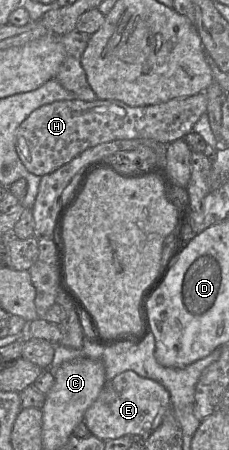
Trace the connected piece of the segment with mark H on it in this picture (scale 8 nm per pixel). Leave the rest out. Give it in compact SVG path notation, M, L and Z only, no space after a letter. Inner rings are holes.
M204 92L139 107L131 107L118 100L86 102L76 98L55 101L37 108L20 124L16 132L16 151L26 169L42 177L102 143L142 138L170 144L184 139L206 111L207 97Z

